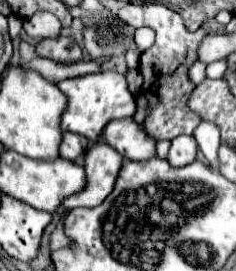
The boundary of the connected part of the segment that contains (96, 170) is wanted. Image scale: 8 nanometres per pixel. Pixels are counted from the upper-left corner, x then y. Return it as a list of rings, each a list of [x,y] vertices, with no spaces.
[[[94,142],[84,152],[84,168],[86,168],[86,186],[78,194],[64,198],[62,206],[66,210],[88,206],[94,208],[102,204],[102,200],[112,192],[118,170],[122,168],[124,158],[110,148],[106,142]]]

